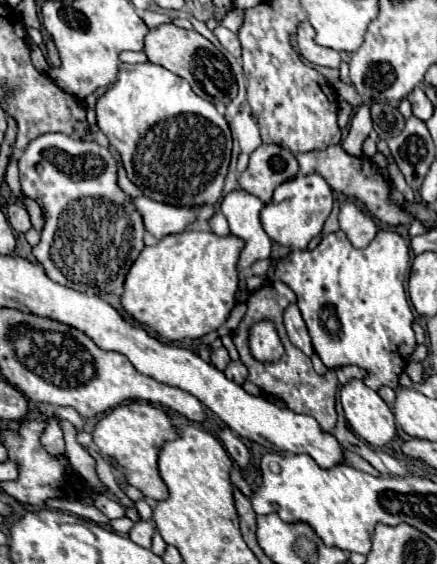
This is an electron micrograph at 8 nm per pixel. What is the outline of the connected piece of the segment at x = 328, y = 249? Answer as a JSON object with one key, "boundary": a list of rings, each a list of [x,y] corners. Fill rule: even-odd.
{"boundary":[[[344,231],[324,235],[316,249],[312,251],[290,251],[274,267],[274,279],[290,285],[298,295],[298,307],[306,321],[308,333],[316,355],[328,369],[338,369],[346,365],[356,365],[364,369],[364,383],[378,391],[380,387],[398,387],[398,375],[406,367],[406,359],[416,347],[412,331],[412,309],[404,293],[404,277],[410,269],[410,249],[408,243],[394,231],[378,231],[374,241],[366,249],[356,249],[348,241]]]}

